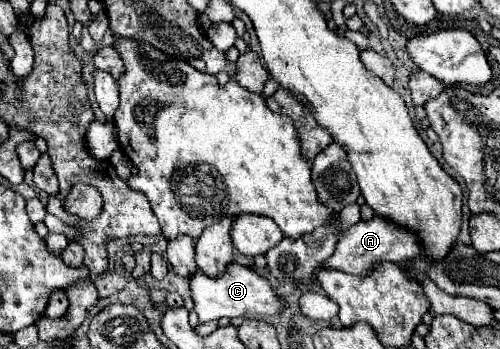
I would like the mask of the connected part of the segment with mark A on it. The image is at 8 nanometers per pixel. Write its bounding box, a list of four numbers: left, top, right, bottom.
[322,214,422,274]

